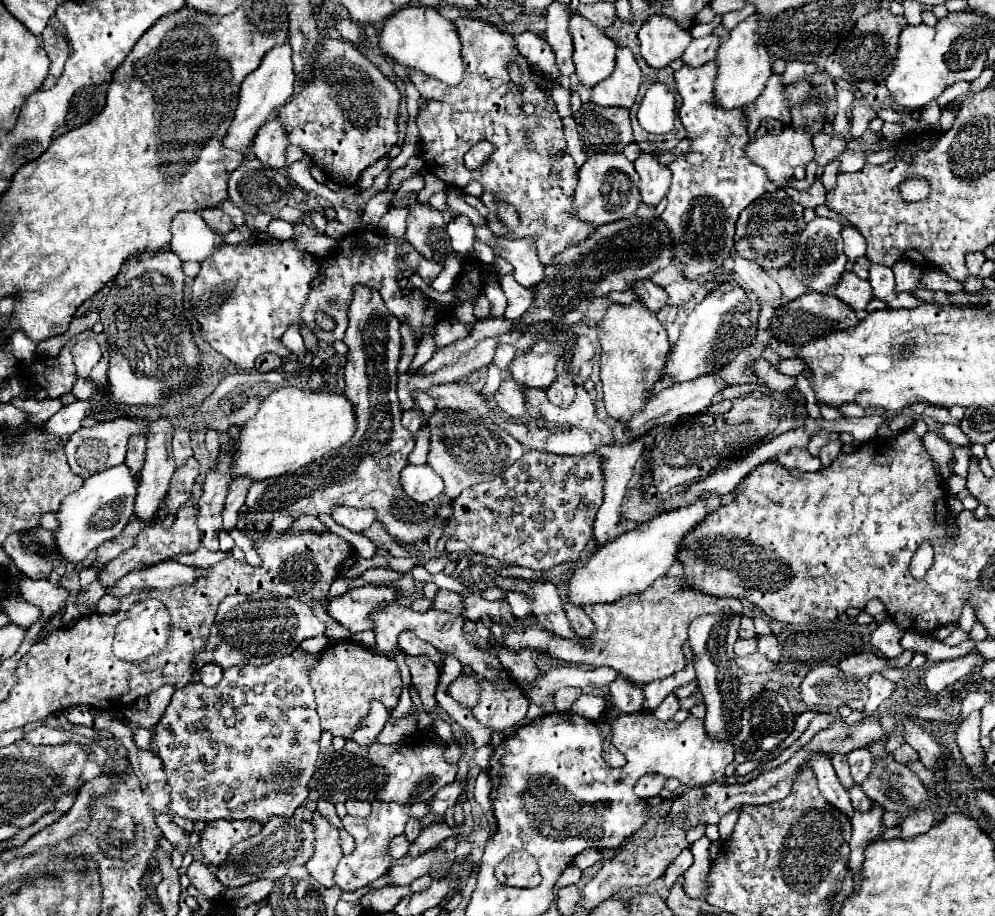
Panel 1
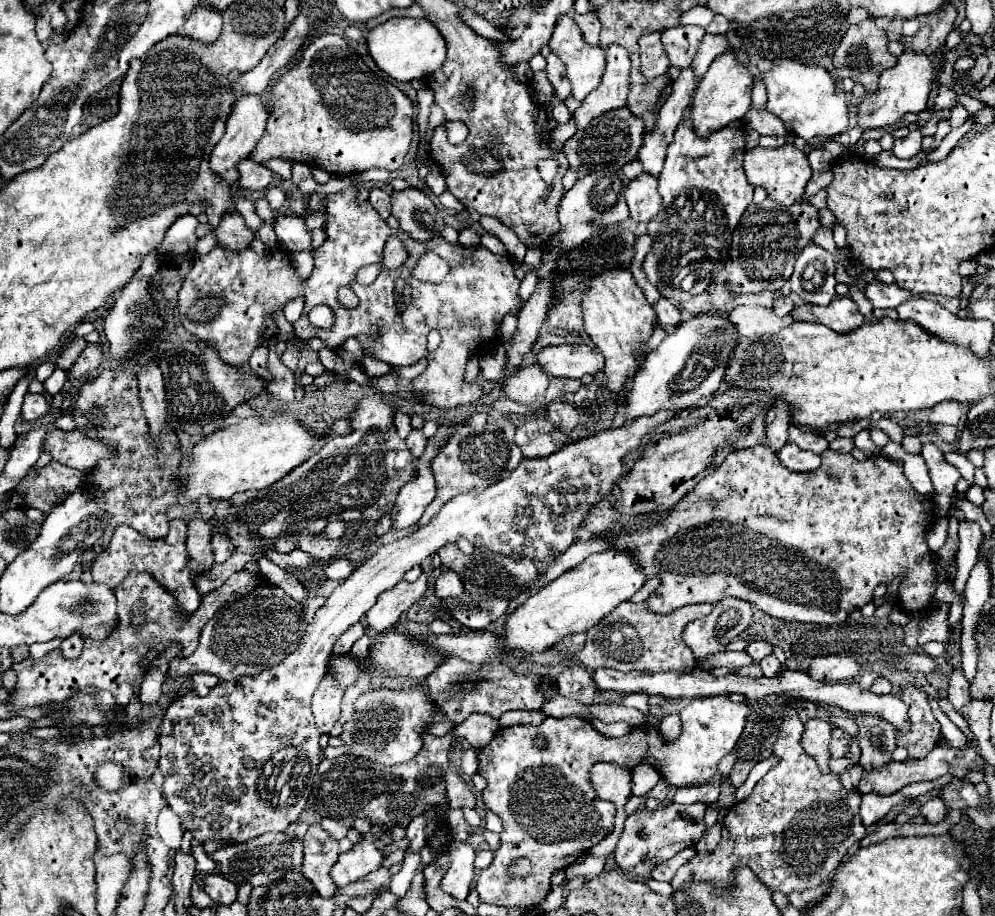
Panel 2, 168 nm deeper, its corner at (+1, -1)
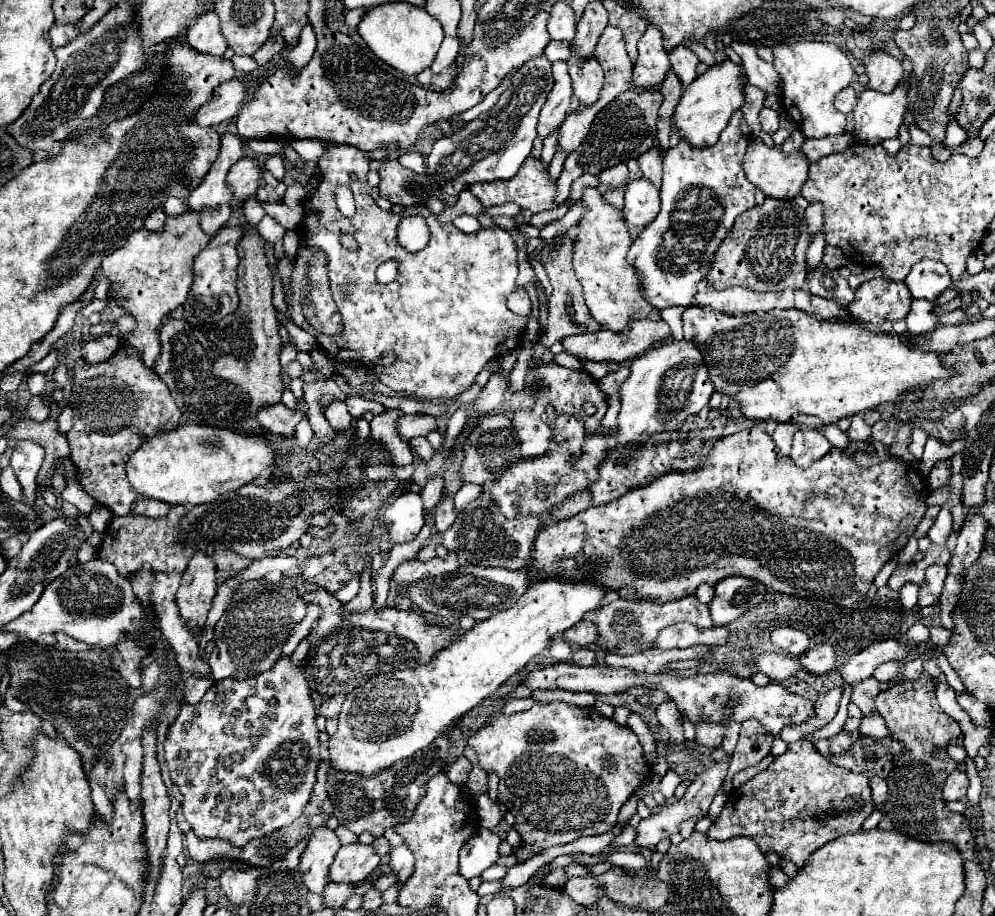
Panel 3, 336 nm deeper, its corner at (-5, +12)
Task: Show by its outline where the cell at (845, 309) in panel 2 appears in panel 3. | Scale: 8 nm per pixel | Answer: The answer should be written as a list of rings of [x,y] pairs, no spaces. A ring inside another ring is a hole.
[[[874,278],[860,284],[854,296],[854,302],[844,308],[864,324],[880,324],[884,318],[902,320],[906,318],[912,302],[912,296],[902,282],[886,278]]]

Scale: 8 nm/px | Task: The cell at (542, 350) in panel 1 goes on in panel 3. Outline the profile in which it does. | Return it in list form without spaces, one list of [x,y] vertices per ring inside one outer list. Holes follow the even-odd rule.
[[[646,318],[646,320],[632,322],[628,334],[612,334],[608,330],[598,330],[594,334],[566,336],[566,338],[562,338],[562,346],[564,346],[564,352],[566,354],[576,356],[576,358],[586,358],[586,360],[604,362],[604,364],[608,364],[608,362],[622,364],[626,360],[634,360],[636,356],[640,356],[642,352],[646,352],[656,340],[666,338],[666,336],[670,336],[670,326],[662,318],[654,318],[654,320]]]

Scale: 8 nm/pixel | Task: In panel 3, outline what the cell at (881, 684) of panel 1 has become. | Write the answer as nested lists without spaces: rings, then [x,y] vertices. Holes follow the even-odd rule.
[[[886,662],[884,666],[876,668],[872,676],[874,676],[878,682],[892,682],[892,680],[898,678],[898,674],[900,674],[900,666],[898,666],[898,662]]]

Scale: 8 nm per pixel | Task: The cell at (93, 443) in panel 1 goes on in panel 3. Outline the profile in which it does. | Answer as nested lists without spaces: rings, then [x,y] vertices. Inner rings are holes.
[[[52,402],[50,418],[46,418],[44,422],[36,422],[30,418],[22,420],[6,434],[6,436],[16,438],[16,440],[36,442],[46,450],[46,458],[44,458],[44,464],[42,464],[40,474],[38,474],[38,484],[52,474],[54,468],[50,468],[50,462],[54,462],[56,458],[68,458],[70,456],[68,438],[64,434],[60,434],[60,430],[58,430],[58,422],[56,422],[58,414],[60,414],[60,406],[56,402]]]

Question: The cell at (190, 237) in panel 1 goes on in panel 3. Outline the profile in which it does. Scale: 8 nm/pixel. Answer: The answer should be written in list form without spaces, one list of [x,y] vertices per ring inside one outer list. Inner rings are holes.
[[[168,198],[166,204],[164,204],[164,212],[170,216],[170,218],[178,218],[178,216],[184,216],[190,212],[190,208],[186,206],[186,202],[182,198]]]

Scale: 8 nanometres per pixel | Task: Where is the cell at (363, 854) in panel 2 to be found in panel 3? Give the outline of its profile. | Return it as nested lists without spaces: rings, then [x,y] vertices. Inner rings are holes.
[[[354,842],[338,850],[336,862],[330,866],[330,880],[332,882],[360,882],[378,864],[380,864],[380,856],[372,844]]]

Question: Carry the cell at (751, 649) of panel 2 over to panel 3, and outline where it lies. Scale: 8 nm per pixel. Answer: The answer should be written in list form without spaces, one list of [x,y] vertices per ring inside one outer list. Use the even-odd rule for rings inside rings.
[[[774,628],[770,634],[770,640],[776,648],[784,650],[786,654],[800,656],[808,648],[808,636],[796,628]]]

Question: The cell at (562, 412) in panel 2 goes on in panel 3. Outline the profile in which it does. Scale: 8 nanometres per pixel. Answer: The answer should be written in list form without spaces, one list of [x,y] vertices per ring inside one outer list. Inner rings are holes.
[[[556,416],[554,418],[554,438],[560,440],[568,440],[568,450],[580,450],[582,442],[584,442],[584,422],[576,416]]]

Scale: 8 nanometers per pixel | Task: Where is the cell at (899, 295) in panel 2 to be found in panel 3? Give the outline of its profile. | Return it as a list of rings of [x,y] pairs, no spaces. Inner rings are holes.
[[[920,260],[918,264],[912,266],[910,274],[904,278],[904,284],[908,286],[908,290],[914,298],[934,300],[944,290],[950,288],[952,280],[948,278],[948,270],[942,262]]]

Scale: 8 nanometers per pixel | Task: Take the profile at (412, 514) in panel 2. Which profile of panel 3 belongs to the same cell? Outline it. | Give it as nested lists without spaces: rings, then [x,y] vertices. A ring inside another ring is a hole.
[[[420,492],[398,496],[384,512],[384,522],[390,532],[390,542],[410,542],[424,524],[424,504]]]

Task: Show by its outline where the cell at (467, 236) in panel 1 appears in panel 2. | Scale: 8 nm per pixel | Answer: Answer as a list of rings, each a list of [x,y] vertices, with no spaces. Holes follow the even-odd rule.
[[[466,227],[460,231],[460,239],[458,239],[464,247],[476,247],[480,243],[480,235],[472,229],[472,227]]]

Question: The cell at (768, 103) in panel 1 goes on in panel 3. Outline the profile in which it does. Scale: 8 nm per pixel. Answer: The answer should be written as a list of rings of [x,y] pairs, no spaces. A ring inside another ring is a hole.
[[[762,108],[760,110],[760,124],[762,124],[762,130],[768,134],[778,130],[778,112],[774,112],[770,108]]]

